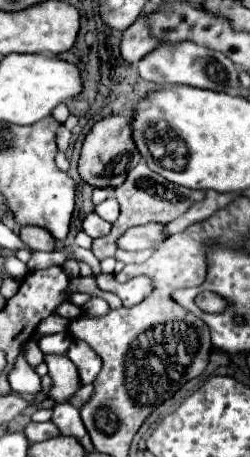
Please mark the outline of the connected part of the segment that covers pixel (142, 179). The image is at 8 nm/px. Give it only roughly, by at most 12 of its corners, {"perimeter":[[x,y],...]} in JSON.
{"perimeter":[[146,164],[116,188],[120,216],[96,238],[98,260],[114,256],[124,230],[182,216],[202,190],[168,182]]}

